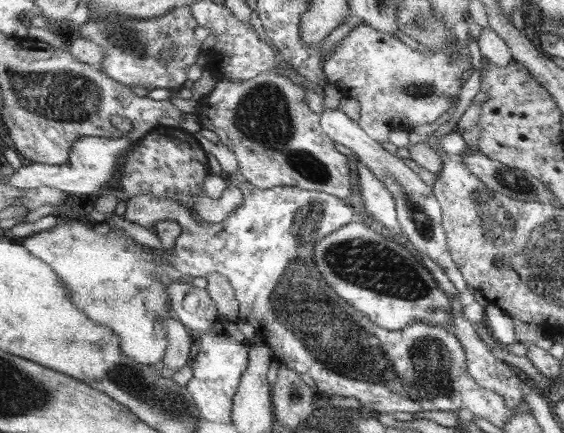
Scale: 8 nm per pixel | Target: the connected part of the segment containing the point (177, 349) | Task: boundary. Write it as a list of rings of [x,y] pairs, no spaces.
[[[175,316],[163,318],[163,324],[169,341],[168,351],[162,360],[164,366],[176,371],[183,366],[192,364],[189,360],[191,360],[195,332],[192,332]]]

